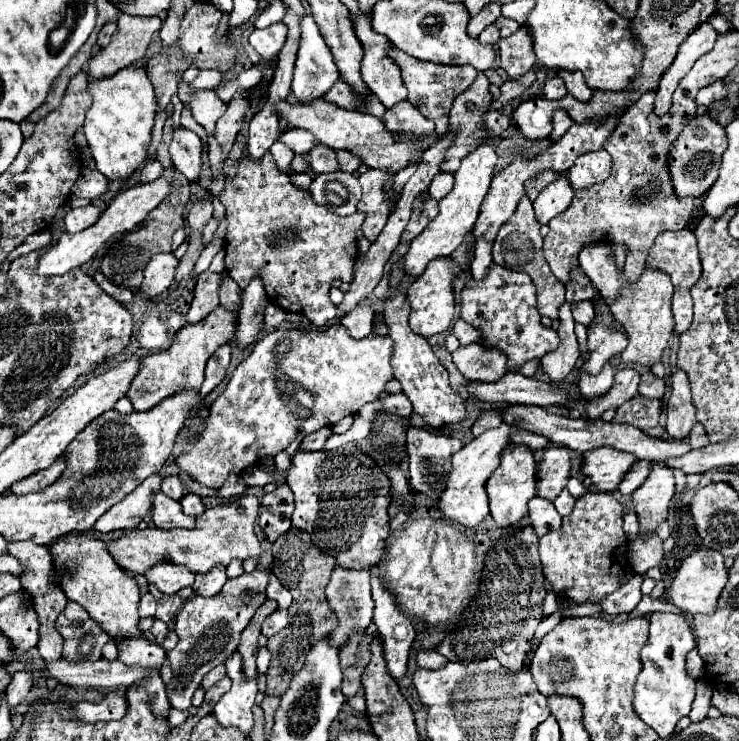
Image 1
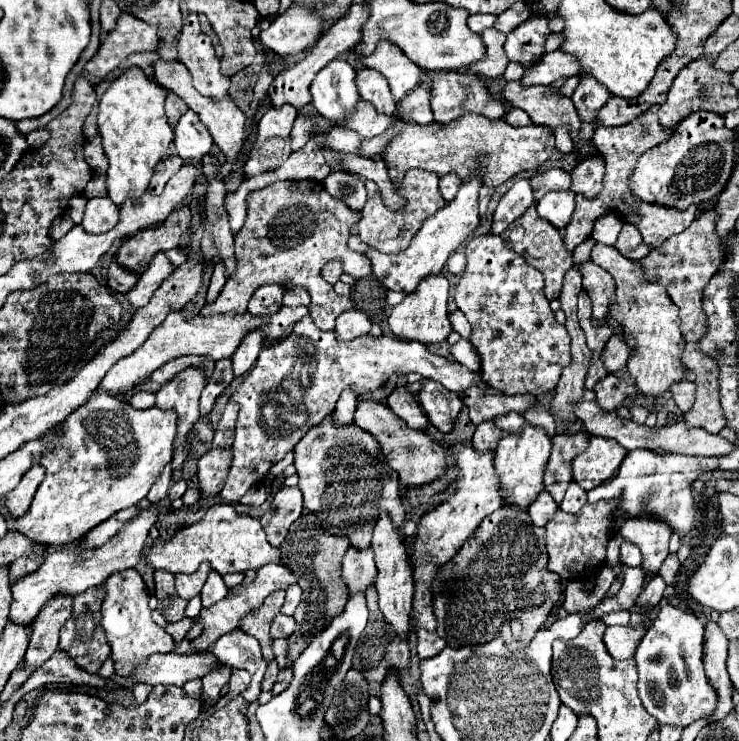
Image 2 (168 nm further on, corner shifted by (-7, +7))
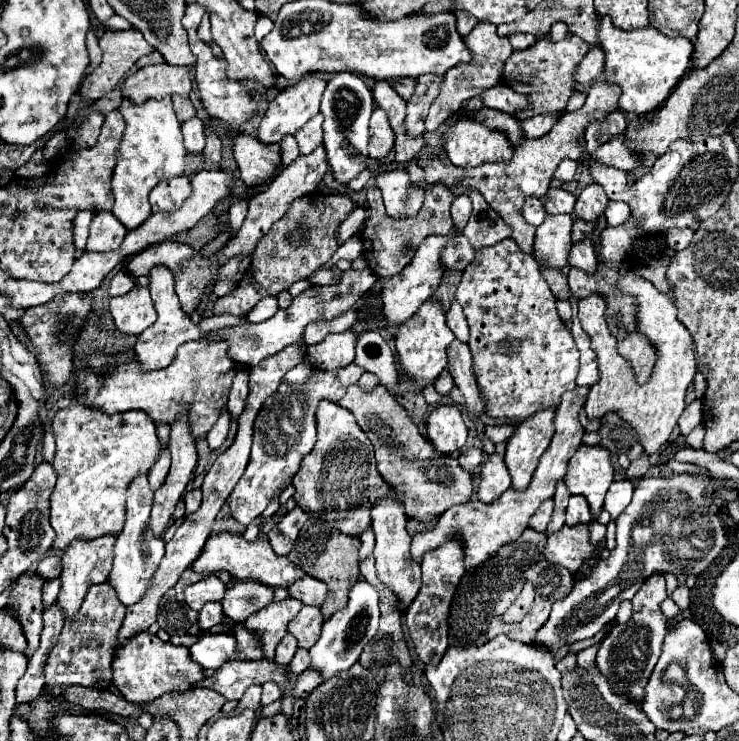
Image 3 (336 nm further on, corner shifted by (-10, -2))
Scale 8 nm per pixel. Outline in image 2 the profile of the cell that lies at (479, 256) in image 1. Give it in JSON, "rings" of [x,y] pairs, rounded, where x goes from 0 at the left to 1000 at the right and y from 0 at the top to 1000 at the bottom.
{"rings":[[[700,242],[697,250],[678,266],[678,271],[670,282],[664,314],[667,317],[681,314],[681,309],[686,309],[719,277],[724,277],[724,266],[721,266],[721,255],[716,250],[716,242]]]}

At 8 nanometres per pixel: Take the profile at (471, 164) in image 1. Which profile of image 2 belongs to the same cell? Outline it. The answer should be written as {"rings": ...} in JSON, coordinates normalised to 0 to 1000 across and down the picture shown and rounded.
{"rings":[[[640,239],[637,244],[627,247],[621,252],[618,266],[602,277],[599,282],[594,282],[591,287],[586,287],[583,293],[578,293],[578,298],[572,298],[570,309],[562,314],[562,320],[556,323],[556,331],[537,341],[537,344],[518,344],[510,336],[499,333],[497,336],[497,347],[502,350],[502,360],[505,368],[510,371],[510,377],[529,393],[548,393],[548,395],[559,395],[567,385],[570,377],[581,374],[581,371],[594,371],[605,347],[643,312],[643,306],[648,304],[648,274],[645,274],[645,260],[651,255],[651,239]]]}

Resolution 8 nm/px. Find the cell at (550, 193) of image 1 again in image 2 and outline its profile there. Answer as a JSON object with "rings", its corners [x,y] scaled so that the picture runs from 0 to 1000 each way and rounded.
{"rings":[[[748,258],[727,271],[727,290],[743,298],[751,309],[765,309],[778,282],[778,263],[773,258]]]}

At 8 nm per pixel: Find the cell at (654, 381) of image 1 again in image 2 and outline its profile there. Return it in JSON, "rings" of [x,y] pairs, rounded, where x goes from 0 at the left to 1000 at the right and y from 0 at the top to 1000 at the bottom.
{"rings":[[[919,514],[908,522],[908,530],[911,530],[911,538],[916,544],[916,549],[922,552],[922,557],[927,560],[935,547],[940,544],[940,517],[932,517],[932,514]]]}

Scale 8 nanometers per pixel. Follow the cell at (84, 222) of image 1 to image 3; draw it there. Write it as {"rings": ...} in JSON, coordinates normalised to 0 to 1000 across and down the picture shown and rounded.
{"rings":[[[130,286],[127,297],[122,302],[122,318],[116,337],[122,340],[143,340],[154,337],[165,329],[171,318],[171,308],[152,286]]]}

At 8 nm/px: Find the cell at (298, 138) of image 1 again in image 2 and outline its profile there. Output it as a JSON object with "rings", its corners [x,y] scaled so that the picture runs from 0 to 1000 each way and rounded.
{"rings":[[[451,171],[437,185],[440,185],[445,201],[461,204],[461,206],[480,206],[480,209],[486,209],[486,196],[488,196],[491,188],[480,177]]]}

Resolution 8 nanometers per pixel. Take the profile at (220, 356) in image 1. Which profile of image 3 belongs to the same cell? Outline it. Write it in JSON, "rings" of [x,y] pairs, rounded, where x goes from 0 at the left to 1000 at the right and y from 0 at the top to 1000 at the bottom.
{"rings":[[[303,548],[303,551],[298,553],[298,561],[295,561],[292,572],[281,580],[281,588],[279,588],[279,594],[281,594],[281,599],[284,599],[287,607],[292,607],[295,602],[300,602],[300,596],[303,596],[303,591],[306,591],[306,586],[309,586],[309,572],[311,572],[311,556],[309,556],[309,551]]]}

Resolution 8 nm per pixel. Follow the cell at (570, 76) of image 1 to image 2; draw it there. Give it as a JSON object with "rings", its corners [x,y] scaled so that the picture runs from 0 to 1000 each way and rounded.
{"rings":[[[792,101],[792,104],[786,104],[786,112],[778,120],[773,134],[778,139],[778,147],[786,158],[786,163],[800,163],[805,169],[808,152],[821,139],[824,131],[827,131],[827,126],[821,126],[821,120],[816,120],[816,115],[811,115],[811,109],[805,109],[800,101]]]}

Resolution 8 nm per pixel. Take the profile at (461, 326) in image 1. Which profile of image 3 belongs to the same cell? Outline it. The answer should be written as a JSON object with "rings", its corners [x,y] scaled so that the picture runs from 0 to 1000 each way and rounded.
{"rings":[[[612,408],[612,413],[609,413],[609,418],[604,421],[604,435],[606,435],[606,440],[609,440],[609,445],[614,448],[614,453],[622,459],[622,462],[633,462],[633,435],[631,435],[631,429],[628,429],[628,424],[625,424],[625,416],[617,410],[617,408]]]}

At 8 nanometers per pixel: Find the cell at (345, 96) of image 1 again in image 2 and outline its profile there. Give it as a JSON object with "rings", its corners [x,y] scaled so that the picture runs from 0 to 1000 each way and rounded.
{"rings":[[[491,93],[483,99],[483,120],[494,136],[502,136],[513,152],[532,155],[537,136],[532,134],[521,104],[507,93]]]}

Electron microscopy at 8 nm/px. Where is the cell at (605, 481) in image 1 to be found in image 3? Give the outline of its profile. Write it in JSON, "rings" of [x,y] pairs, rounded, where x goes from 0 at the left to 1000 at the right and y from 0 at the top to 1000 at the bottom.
{"rings":[[[782,602],[779,613],[771,618],[769,637],[763,650],[771,667],[788,667],[801,688],[801,696],[809,696],[815,688],[817,669],[823,656],[831,648],[828,615],[817,602]]]}

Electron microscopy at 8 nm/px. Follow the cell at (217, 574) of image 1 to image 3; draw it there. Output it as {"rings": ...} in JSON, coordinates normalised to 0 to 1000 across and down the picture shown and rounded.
{"rings":[[[281,812],[273,823],[271,823],[271,850],[284,850],[290,842],[298,842],[303,826],[300,826],[300,815],[298,812]]]}

